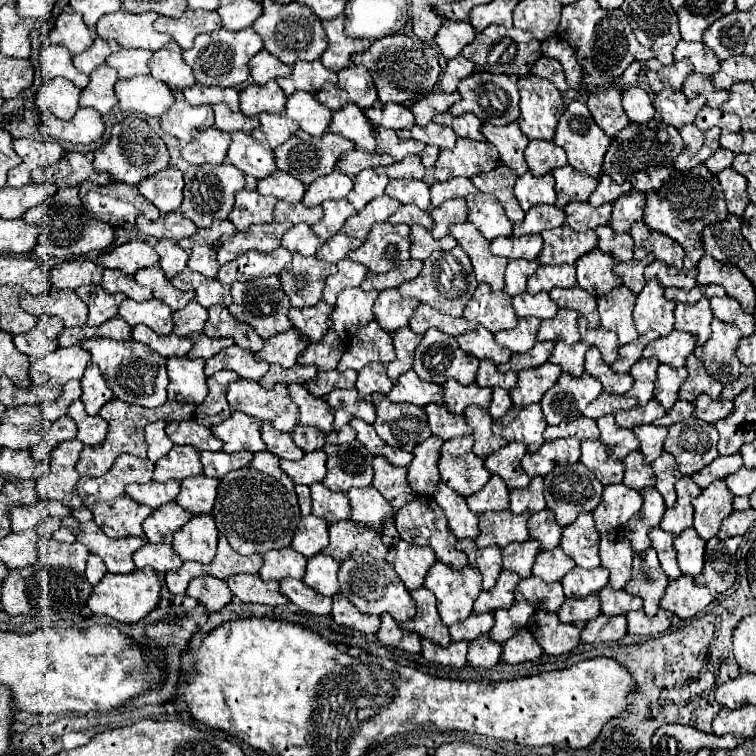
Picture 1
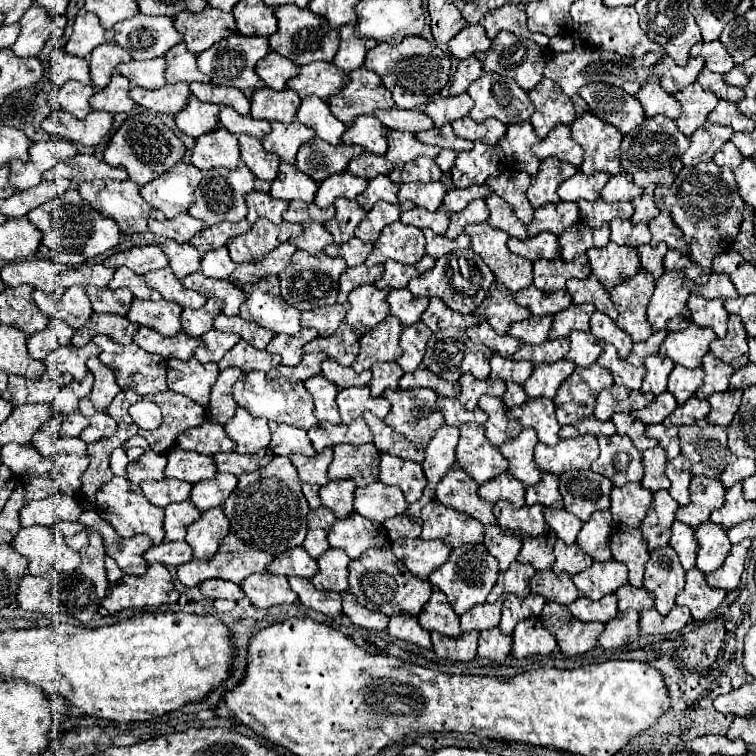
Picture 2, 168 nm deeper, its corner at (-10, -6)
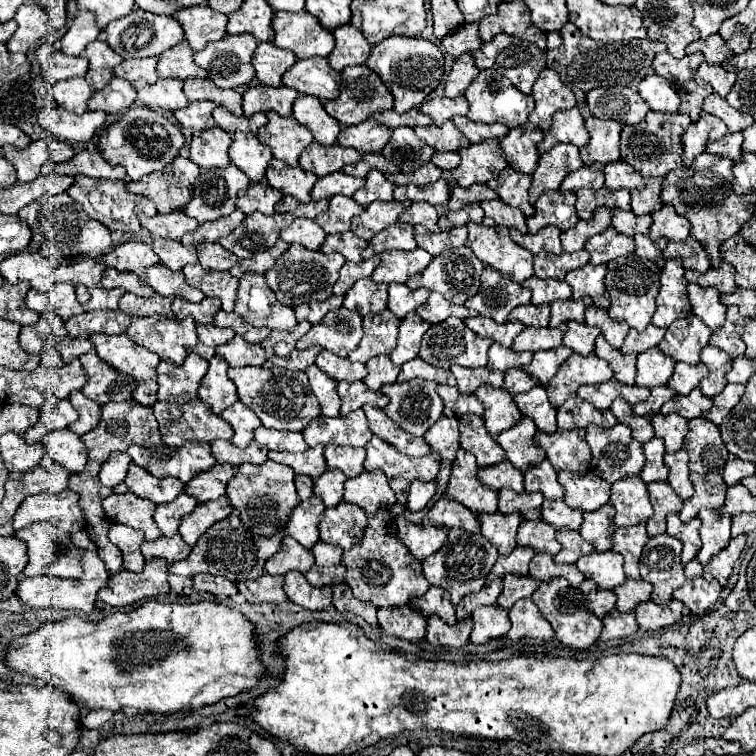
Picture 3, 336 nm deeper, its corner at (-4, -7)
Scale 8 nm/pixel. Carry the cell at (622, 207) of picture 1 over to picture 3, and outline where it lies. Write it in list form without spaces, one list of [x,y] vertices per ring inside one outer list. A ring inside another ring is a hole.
[[[649,177],[645,187],[633,189],[631,191],[631,205],[635,215],[649,215],[657,211],[663,201],[661,201],[661,189],[663,189],[663,179],[661,177]]]

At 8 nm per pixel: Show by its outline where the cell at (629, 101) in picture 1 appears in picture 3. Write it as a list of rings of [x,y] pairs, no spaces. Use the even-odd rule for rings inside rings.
[[[647,75],[639,83],[637,89],[639,89],[641,97],[649,103],[649,107],[655,109],[655,111],[675,113],[679,109],[681,99],[679,99],[677,91],[661,75]]]

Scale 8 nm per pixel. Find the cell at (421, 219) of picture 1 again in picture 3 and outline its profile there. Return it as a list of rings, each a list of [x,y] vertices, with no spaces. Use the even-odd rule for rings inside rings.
[[[413,203],[413,205],[411,205],[407,211],[403,211],[401,217],[399,217],[399,221],[409,223],[409,225],[425,225],[431,233],[441,231],[439,225],[437,225],[437,219],[439,219],[439,215],[437,215],[435,207],[429,205],[429,203]]]

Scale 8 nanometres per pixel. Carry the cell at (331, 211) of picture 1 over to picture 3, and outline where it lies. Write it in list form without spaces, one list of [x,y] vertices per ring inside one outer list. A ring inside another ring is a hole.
[[[335,195],[327,207],[325,213],[321,213],[315,221],[323,227],[325,233],[341,233],[341,231],[349,231],[349,223],[351,217],[361,215],[363,207],[345,195]]]

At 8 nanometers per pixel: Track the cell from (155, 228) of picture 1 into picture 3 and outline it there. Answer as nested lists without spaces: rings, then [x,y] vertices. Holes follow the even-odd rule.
[[[175,211],[167,215],[157,213],[153,217],[141,215],[139,221],[153,237],[163,237],[163,239],[173,239],[173,241],[181,241],[185,233],[191,233],[199,225],[193,217],[187,217],[183,211]]]

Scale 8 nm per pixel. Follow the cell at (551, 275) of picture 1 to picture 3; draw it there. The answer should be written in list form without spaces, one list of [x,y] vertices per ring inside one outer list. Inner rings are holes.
[[[541,251],[535,255],[535,275],[541,279],[563,279],[571,269],[579,269],[589,263],[589,251],[553,255]]]

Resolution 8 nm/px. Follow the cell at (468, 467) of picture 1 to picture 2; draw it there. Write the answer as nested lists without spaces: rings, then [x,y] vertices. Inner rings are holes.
[[[475,424],[461,426],[457,464],[479,486],[489,480],[495,480],[499,474],[507,470],[507,460],[499,454],[499,448],[491,446],[485,438],[483,426],[475,426]]]

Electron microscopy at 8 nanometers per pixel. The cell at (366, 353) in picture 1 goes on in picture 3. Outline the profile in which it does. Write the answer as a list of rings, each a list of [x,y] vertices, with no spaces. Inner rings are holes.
[[[389,309],[363,317],[363,337],[357,349],[349,353],[349,359],[367,363],[375,355],[389,353],[397,345],[399,323]]]

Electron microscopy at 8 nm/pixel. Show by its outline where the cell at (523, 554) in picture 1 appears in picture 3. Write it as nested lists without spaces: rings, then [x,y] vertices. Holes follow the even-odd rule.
[[[523,519],[517,531],[517,545],[533,547],[537,553],[545,551],[549,555],[557,555],[561,551],[561,543],[555,539],[555,527],[545,523],[543,519]]]

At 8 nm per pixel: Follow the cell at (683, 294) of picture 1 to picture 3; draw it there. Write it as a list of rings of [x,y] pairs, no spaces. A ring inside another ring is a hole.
[[[721,263],[721,267],[711,267],[705,273],[687,269],[685,273],[689,283],[701,283],[703,287],[717,287],[721,293],[733,293],[737,289],[735,285],[735,267],[729,263]]]

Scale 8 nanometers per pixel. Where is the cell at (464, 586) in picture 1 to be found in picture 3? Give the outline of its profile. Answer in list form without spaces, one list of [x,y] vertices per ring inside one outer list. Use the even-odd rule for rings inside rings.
[[[453,529],[449,531],[445,545],[437,553],[423,559],[423,573],[431,585],[447,589],[451,593],[451,603],[457,605],[465,595],[479,591],[485,585],[485,577],[497,561],[497,557],[497,549],[483,537],[481,531]]]

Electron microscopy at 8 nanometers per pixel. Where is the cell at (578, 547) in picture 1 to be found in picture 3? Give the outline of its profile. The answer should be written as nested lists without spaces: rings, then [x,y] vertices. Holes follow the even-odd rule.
[[[603,505],[597,511],[585,513],[585,521],[579,533],[583,535],[585,541],[593,543],[595,551],[607,551],[613,547],[613,531],[615,531],[613,515],[615,515],[613,505]]]

